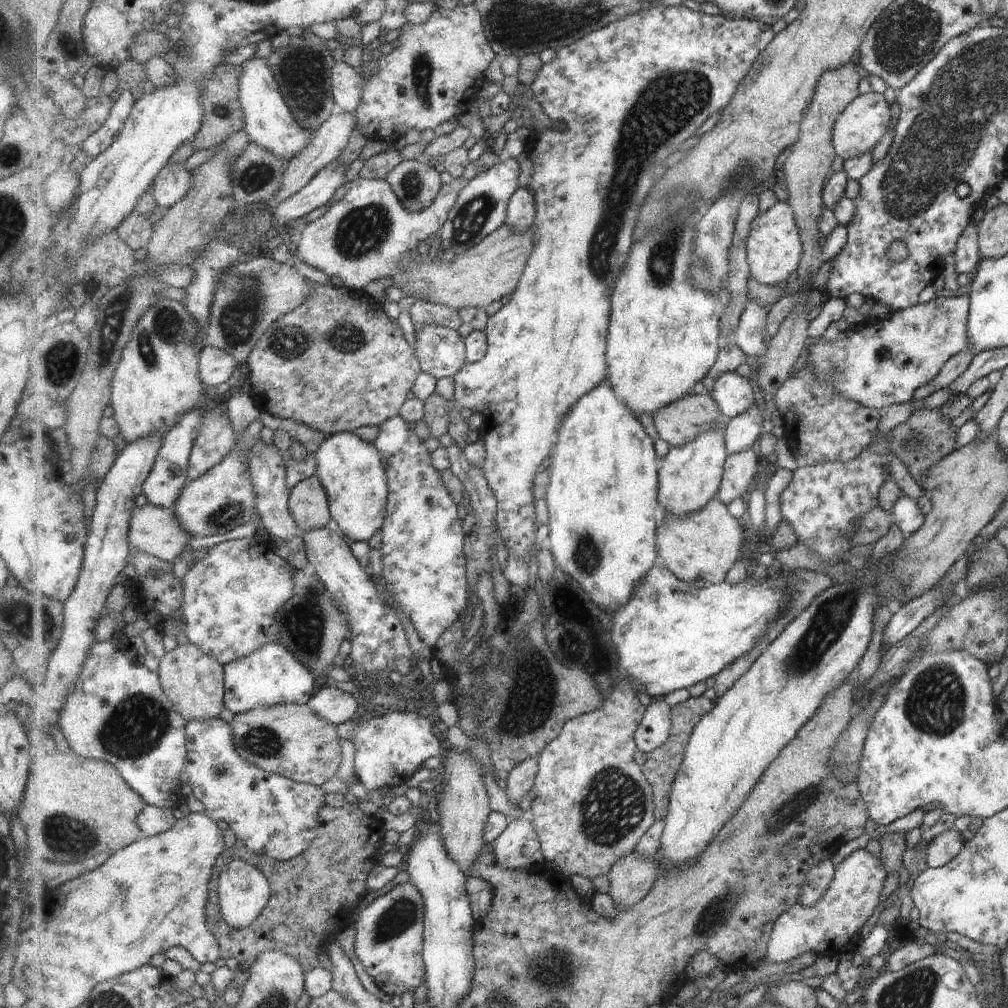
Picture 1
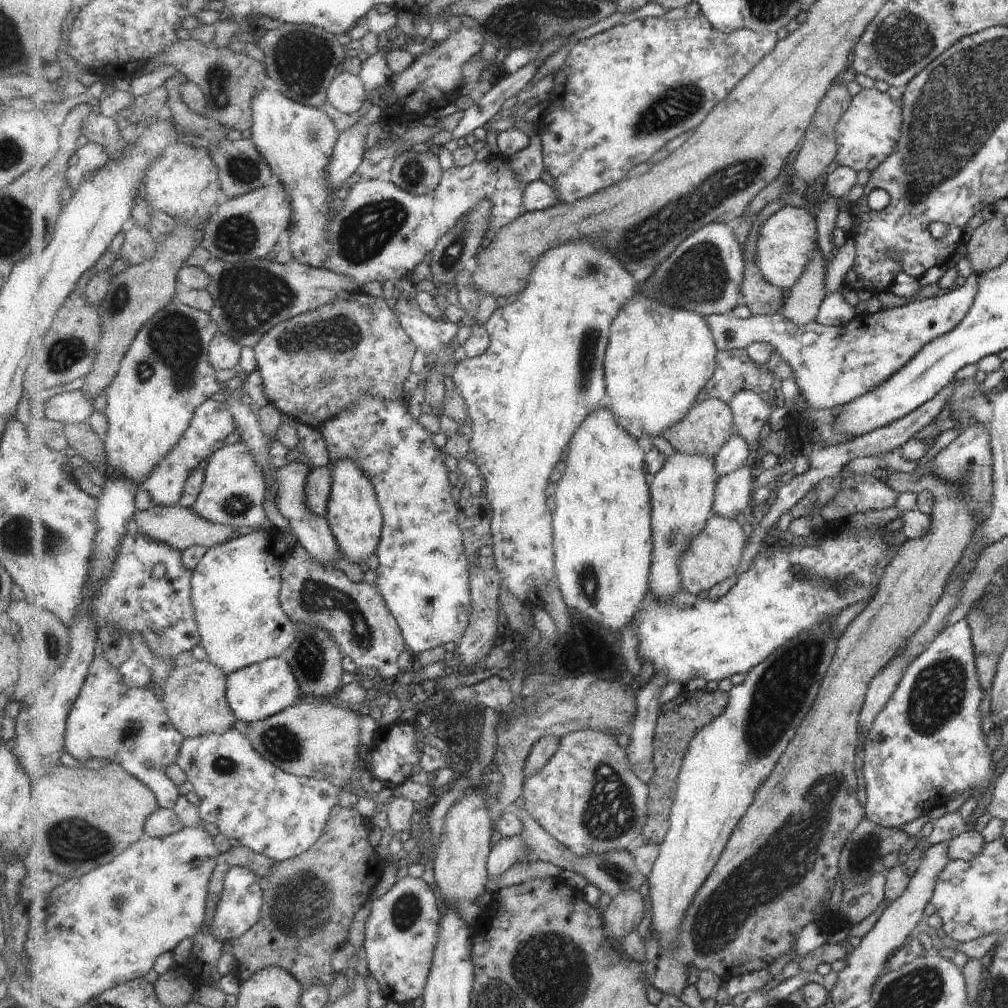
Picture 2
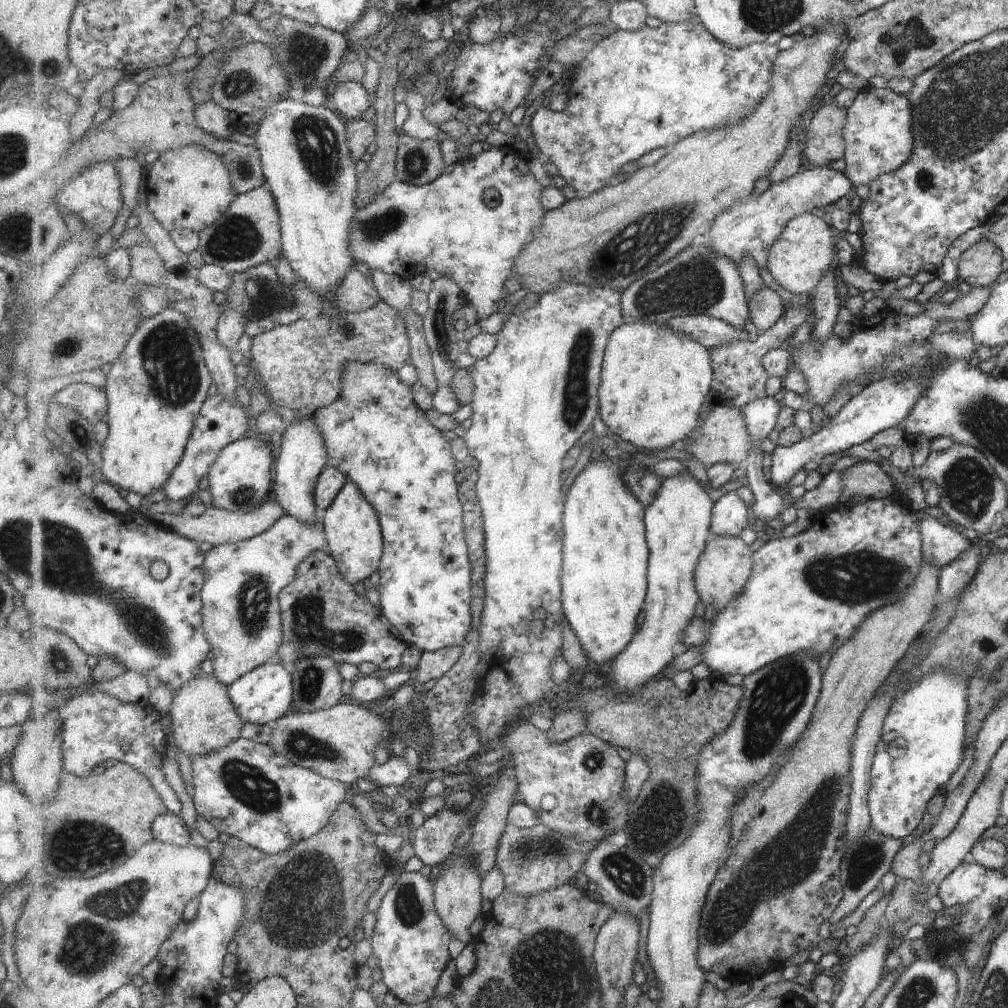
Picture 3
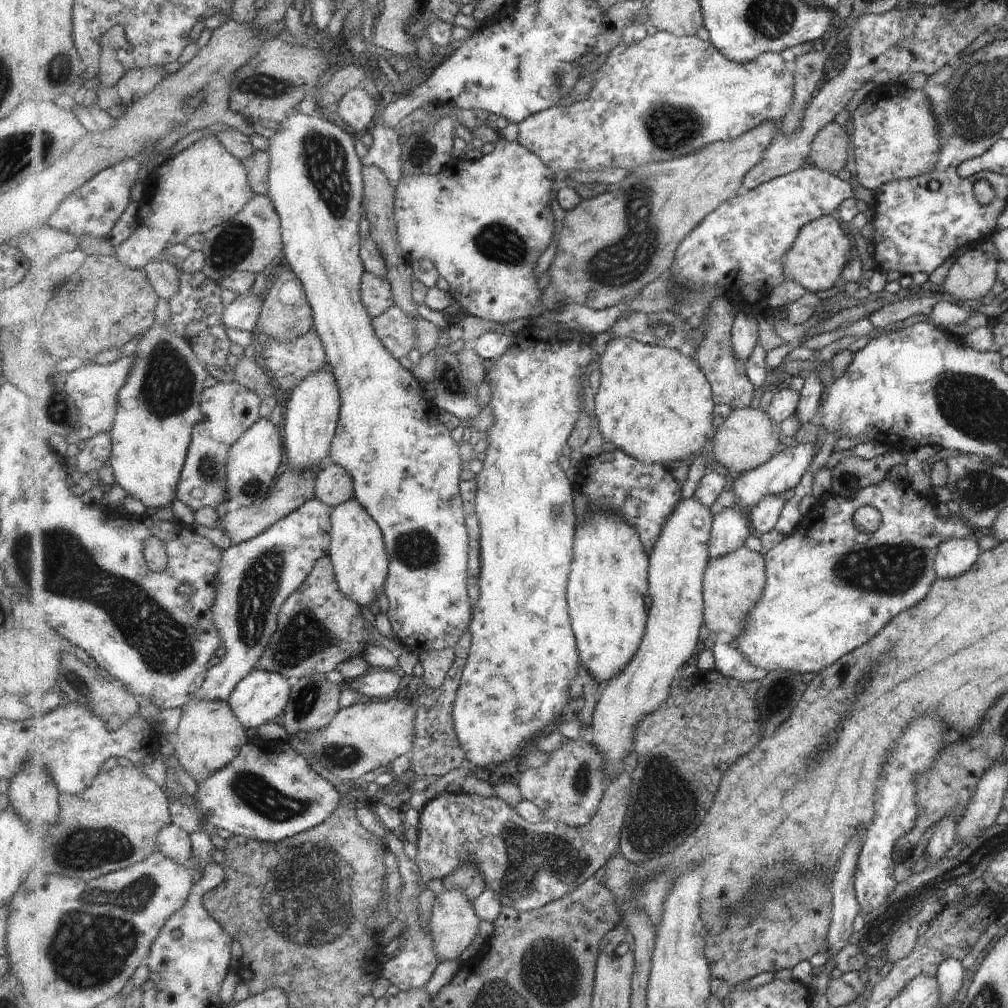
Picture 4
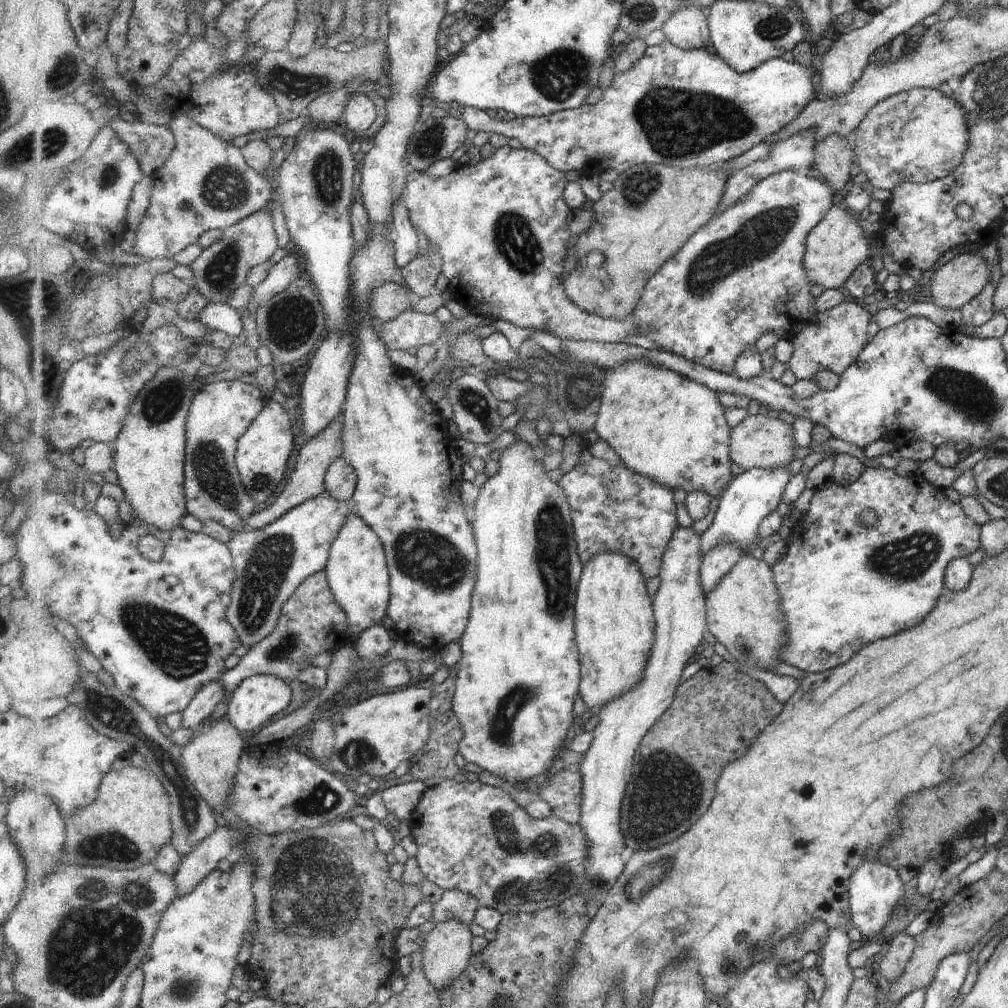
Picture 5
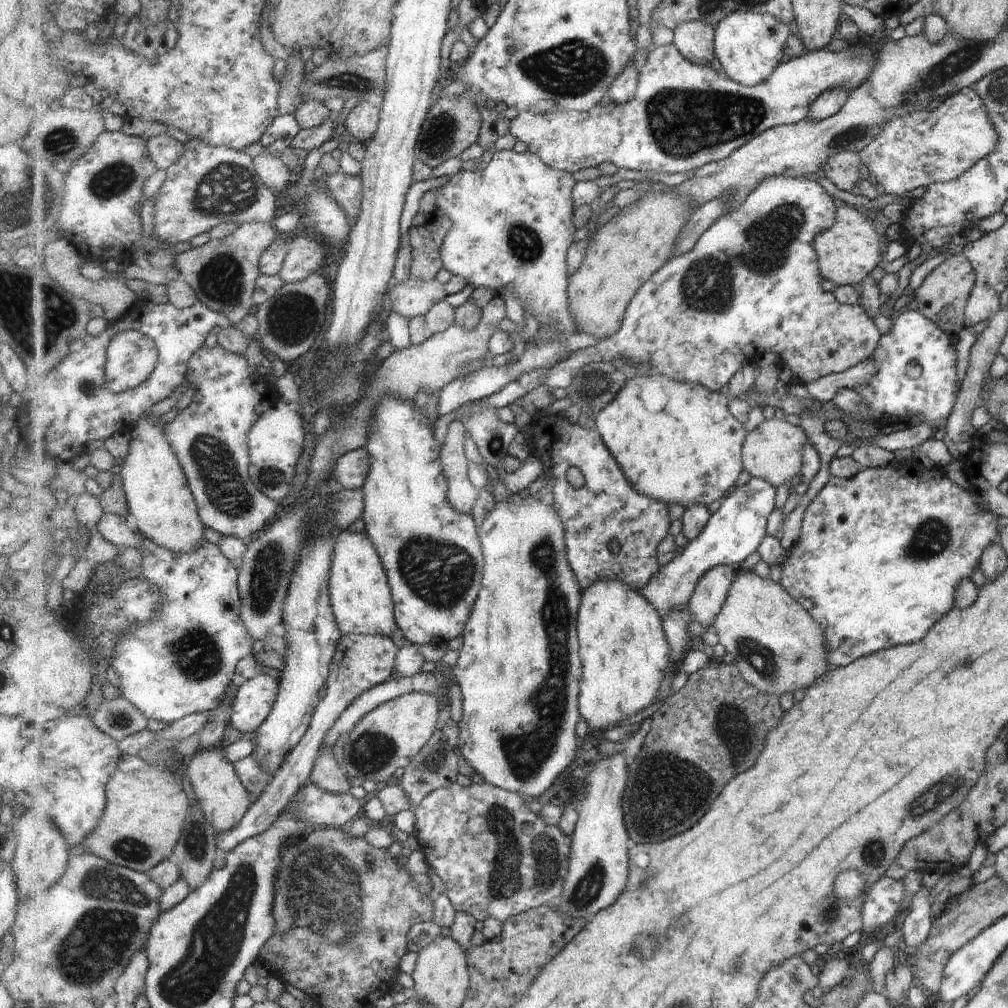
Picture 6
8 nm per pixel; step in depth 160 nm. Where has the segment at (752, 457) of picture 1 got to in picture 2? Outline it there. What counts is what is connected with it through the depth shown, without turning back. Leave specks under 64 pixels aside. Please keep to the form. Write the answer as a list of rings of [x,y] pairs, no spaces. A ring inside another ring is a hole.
[[[747,466],[719,478],[714,512],[735,521],[739,514],[745,514],[754,504],[754,491],[751,468]]]

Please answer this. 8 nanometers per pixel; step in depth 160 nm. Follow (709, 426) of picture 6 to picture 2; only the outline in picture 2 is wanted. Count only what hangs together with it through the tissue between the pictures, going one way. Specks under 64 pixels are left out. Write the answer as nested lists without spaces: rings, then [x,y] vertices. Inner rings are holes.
[[[637,292],[634,298],[625,305],[625,308],[619,313],[619,316],[614,320],[613,328],[610,334],[610,344],[606,350],[606,391],[607,408],[611,409],[613,414],[616,414],[619,424],[623,430],[626,430],[632,437],[649,438],[650,436],[662,436],[666,430],[681,422],[689,413],[694,404],[699,401],[699,396],[705,390],[707,383],[714,377],[718,365],[718,346],[716,345],[713,333],[711,332],[709,323],[705,320],[702,314],[695,311],[675,308],[672,306],[662,305],[656,300],[647,299],[641,292]]]

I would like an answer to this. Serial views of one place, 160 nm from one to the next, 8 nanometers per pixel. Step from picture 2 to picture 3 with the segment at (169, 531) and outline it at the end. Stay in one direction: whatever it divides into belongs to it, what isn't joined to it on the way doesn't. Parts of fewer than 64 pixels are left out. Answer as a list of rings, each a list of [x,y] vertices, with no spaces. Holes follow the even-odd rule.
[[[271,498],[268,502],[259,506],[257,510],[249,512],[249,514],[245,514],[245,512],[227,512],[227,510],[219,510],[209,506],[207,511],[200,516],[193,515],[185,510],[178,514],[156,514],[152,519],[159,524],[165,525],[171,532],[177,532],[183,538],[189,538],[191,542],[197,544],[206,542],[212,547],[217,547],[260,536],[267,530],[271,530],[279,521],[279,518],[286,515],[283,506],[275,498]]]

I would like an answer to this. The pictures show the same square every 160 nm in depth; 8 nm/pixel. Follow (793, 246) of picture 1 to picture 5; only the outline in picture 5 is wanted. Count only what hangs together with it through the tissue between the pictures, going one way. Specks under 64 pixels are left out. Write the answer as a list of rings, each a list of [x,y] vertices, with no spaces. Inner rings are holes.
[[[832,205],[829,212],[825,213],[823,220],[811,231],[809,238],[807,239],[807,252],[804,265],[808,277],[812,284],[819,284],[823,289],[837,289],[839,286],[843,286],[845,282],[852,276],[853,272],[857,270],[861,262],[869,256],[869,246],[861,234],[861,228],[859,224],[843,210],[835,208]]]

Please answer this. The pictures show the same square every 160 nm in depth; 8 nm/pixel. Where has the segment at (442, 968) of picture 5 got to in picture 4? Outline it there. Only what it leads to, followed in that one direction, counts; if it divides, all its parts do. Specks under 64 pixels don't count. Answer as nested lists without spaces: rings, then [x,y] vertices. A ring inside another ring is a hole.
[[[446,889],[435,900],[430,921],[430,931],[440,962],[459,960],[461,954],[473,944],[479,934],[480,916],[475,912],[473,903],[459,890]]]

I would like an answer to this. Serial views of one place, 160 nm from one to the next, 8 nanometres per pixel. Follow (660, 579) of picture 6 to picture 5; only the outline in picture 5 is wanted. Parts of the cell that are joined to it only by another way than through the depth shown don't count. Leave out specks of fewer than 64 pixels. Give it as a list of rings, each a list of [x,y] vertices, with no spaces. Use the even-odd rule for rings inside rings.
[[[749,469],[737,474],[724,490],[710,526],[702,533],[702,554],[707,556],[722,543],[737,545],[744,554],[760,540],[763,520],[776,510],[791,476],[787,469]]]

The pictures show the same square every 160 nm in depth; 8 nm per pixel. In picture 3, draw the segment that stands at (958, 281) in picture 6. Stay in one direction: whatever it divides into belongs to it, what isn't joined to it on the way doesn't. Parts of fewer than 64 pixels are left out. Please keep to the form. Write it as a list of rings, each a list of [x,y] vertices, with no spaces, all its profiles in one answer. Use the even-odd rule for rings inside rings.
[[[979,240],[969,246],[957,262],[957,278],[971,287],[989,287],[1001,271],[1003,256],[989,240]]]

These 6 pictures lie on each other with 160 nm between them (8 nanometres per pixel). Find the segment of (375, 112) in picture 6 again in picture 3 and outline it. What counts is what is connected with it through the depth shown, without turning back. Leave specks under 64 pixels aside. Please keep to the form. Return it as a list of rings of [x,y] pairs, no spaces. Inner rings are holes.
[[[353,80],[333,84],[331,96],[334,110],[346,120],[362,119],[374,103],[363,84]]]

